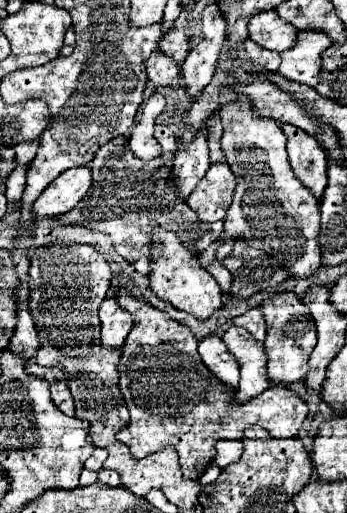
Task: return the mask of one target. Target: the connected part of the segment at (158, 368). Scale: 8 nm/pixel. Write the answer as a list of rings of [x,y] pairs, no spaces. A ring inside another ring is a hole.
[[[120,291],[120,305],[132,313],[134,325],[132,331],[128,333],[124,347],[122,347],[122,359],[120,359],[120,391],[124,395],[124,401],[130,409],[130,425],[128,429],[122,429],[118,433],[118,441],[126,443],[136,459],[146,457],[152,451],[158,451],[166,445],[174,445],[178,455],[180,455],[180,465],[182,465],[182,475],[186,479],[198,479],[204,469],[214,461],[216,455],[216,441],[218,439],[242,439],[242,433],[250,425],[260,425],[264,427],[272,437],[296,437],[304,417],[308,415],[306,403],[286,389],[284,385],[274,385],[268,387],[264,393],[252,397],[246,403],[240,403],[236,397],[236,391],[230,391],[220,379],[214,377],[202,363],[198,355],[198,345],[194,333],[184,325],[168,317],[168,313],[160,311],[149,303],[128,303],[124,291]]]

